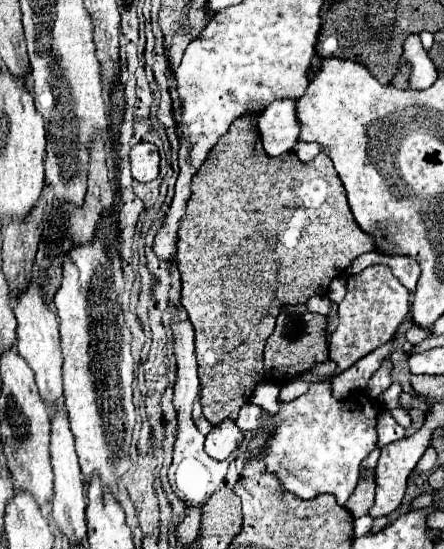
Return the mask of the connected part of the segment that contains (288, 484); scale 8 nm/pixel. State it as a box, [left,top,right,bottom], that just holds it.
[251,361,379,506]

